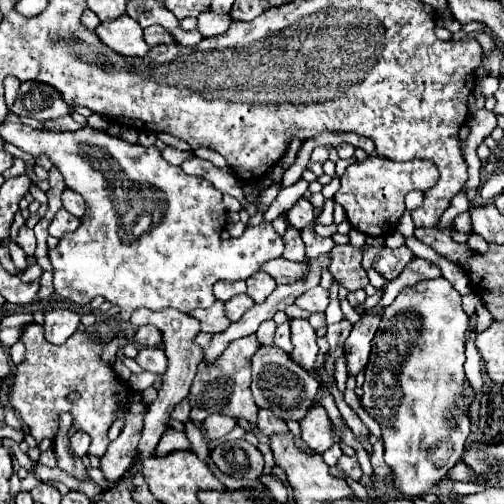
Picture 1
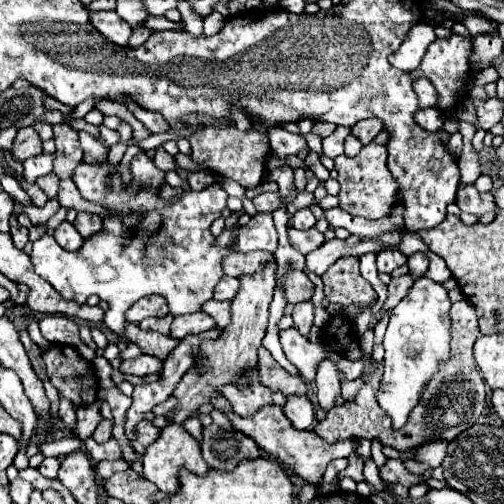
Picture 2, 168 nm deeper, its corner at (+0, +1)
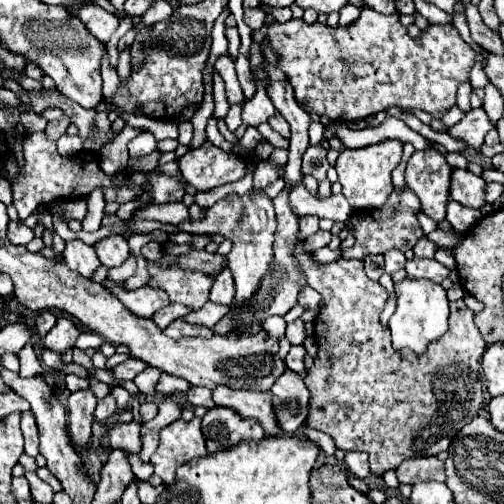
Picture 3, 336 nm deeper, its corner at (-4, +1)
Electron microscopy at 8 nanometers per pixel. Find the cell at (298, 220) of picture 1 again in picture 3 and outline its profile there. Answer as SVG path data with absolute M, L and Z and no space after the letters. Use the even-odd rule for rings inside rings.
M304 215L300 217L300 235L310 237L318 231L318 217L316 215Z

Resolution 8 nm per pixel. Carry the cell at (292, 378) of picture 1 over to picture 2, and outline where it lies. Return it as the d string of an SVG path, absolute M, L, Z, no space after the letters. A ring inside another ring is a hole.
M266 347L258 349L258 365L260 365L260 381L268 385L272 391L280 389L284 395L288 393L306 393L306 385L300 377L292 377L286 369L282 369L270 355Z

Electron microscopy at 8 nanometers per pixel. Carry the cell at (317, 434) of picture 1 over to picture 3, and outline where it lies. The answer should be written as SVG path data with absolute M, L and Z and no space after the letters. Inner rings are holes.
M286 369L282 377L272 385L272 395L274 413L280 427L286 433L296 433L306 423L310 405L310 391L304 385L302 375Z

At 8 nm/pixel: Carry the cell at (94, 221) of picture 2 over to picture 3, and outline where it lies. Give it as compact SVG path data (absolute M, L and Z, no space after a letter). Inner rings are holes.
M122 235L104 237L94 245L94 249L96 249L100 263L106 267L116 267L128 257L128 243L122 241Z

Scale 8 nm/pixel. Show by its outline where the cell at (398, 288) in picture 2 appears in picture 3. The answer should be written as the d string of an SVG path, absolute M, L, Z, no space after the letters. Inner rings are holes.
M418 259L406 261L406 275L408 279L428 279L434 283L442 283L448 277L448 269L440 265L436 259Z

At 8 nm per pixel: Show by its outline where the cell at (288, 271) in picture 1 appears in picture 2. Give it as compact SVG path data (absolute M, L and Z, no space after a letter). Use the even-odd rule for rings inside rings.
M250 251L250 253L228 253L222 257L222 271L232 277L256 273L256 269L262 269L266 261L270 261L274 255L264 251Z

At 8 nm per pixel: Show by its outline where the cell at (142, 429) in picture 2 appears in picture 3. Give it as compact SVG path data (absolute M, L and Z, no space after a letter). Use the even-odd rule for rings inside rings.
M116 423L108 429L108 439L114 449L126 449L130 453L140 453L140 423Z

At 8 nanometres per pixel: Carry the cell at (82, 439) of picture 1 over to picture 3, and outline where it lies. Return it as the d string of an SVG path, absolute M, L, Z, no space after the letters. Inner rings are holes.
M106 395L104 399L98 401L98 407L96 407L96 411L94 411L94 417L96 417L96 421L104 423L104 421L108 421L114 413L116 413L116 401L114 401L114 397Z

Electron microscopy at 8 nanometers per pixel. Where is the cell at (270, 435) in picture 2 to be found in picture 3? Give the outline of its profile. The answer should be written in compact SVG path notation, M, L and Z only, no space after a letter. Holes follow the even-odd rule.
M216 387L212 391L212 399L218 407L234 409L244 419L256 419L266 435L280 435L284 433L276 421L274 409L272 409L272 393L258 393L258 391L236 391L230 387Z

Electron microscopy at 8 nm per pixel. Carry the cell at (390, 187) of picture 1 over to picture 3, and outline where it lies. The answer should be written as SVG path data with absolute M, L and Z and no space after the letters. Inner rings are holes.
M388 139L380 141L376 145L368 145L362 149L344 149L336 161L336 171L338 171L338 181L342 183L342 193L352 205L354 211L366 211L366 209L380 209L390 193L394 191L392 187L392 171L398 167L402 159L402 141L398 139Z

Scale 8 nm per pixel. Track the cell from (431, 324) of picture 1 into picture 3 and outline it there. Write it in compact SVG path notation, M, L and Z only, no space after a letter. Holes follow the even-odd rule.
M404 279L402 283L394 285L398 295L396 313L390 317L390 333L394 349L408 349L416 355L424 355L432 341L438 341L448 329L448 297L442 285L424 281L424 279Z

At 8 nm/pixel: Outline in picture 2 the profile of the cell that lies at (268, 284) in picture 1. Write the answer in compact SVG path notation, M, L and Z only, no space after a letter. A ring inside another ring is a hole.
M268 261L256 273L240 277L240 289L230 305L232 321L222 329L222 333L216 339L202 341L200 345L202 361L196 367L192 367L172 391L172 395L178 399L174 411L166 415L172 423L184 423L184 419L194 415L200 409L200 405L210 403L212 397L218 397L220 387L226 385L226 381L236 381L238 385L248 383L246 369L256 367L256 353L266 335L268 307L274 297L274 287L276 287L276 261Z

